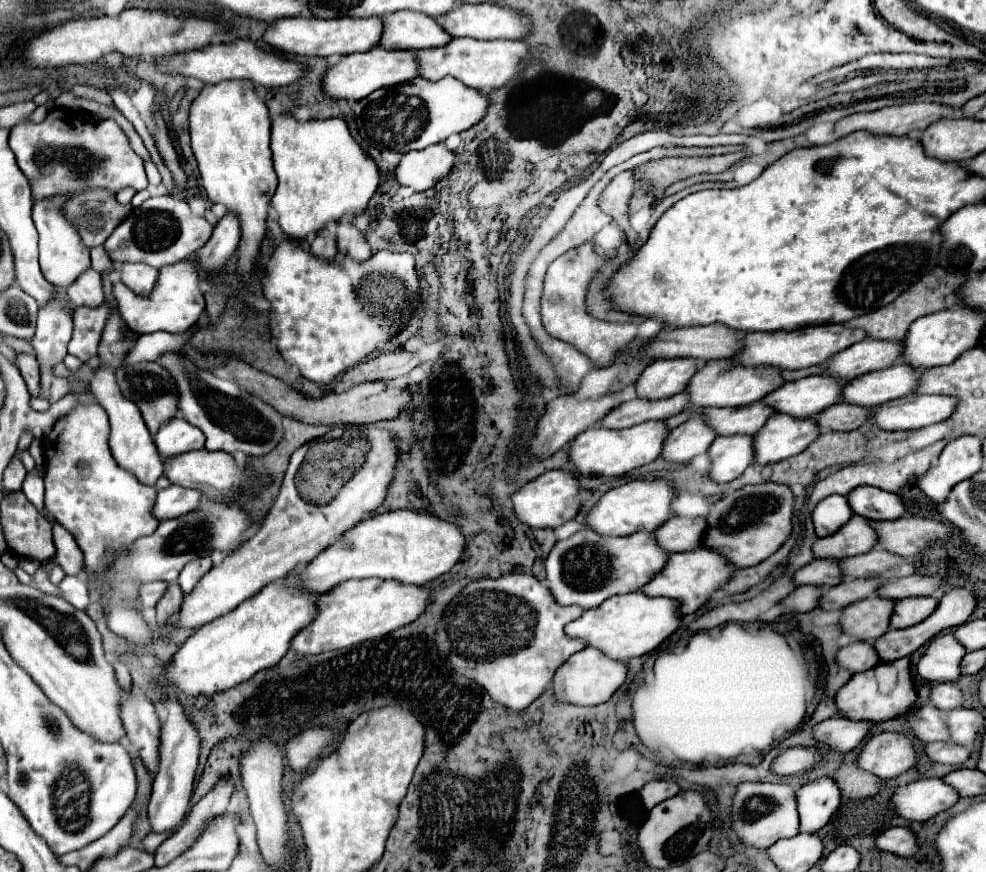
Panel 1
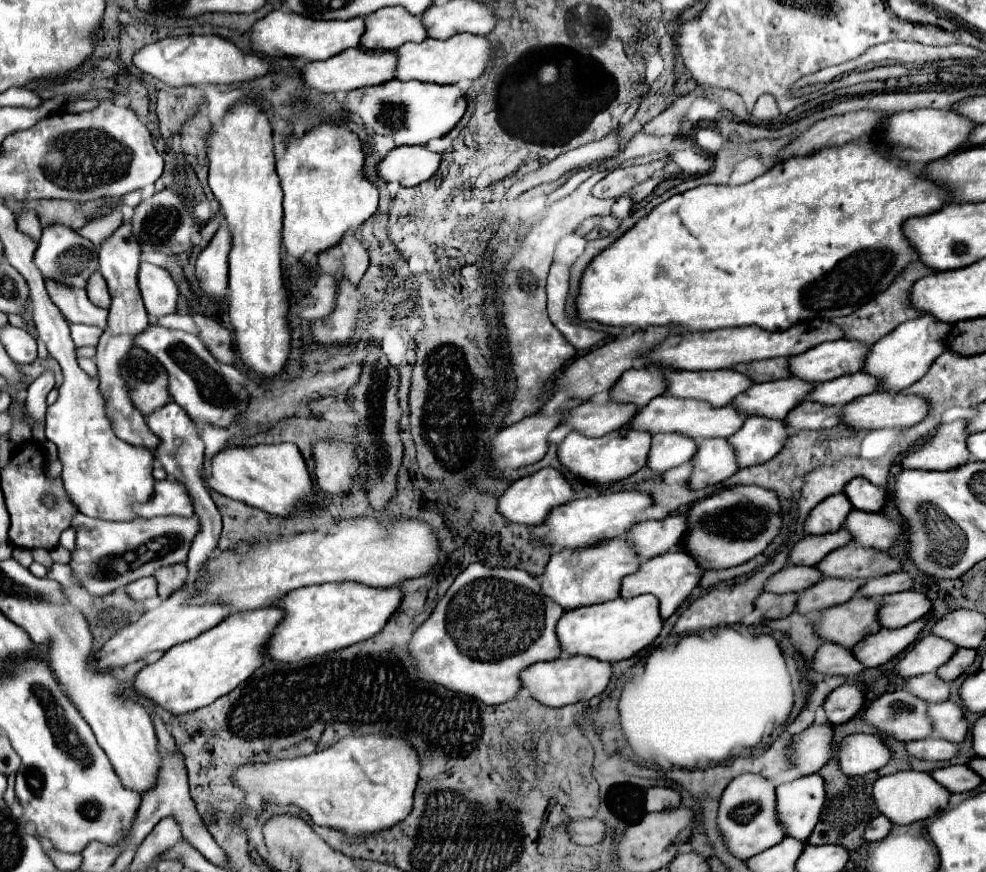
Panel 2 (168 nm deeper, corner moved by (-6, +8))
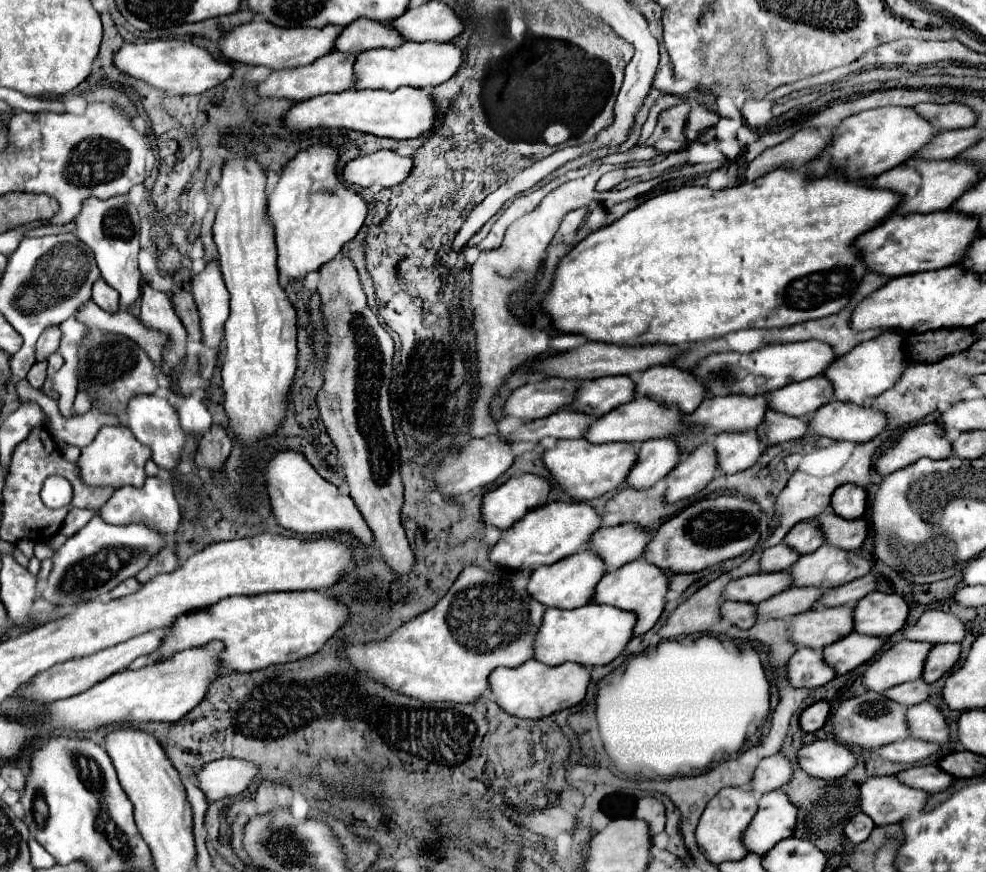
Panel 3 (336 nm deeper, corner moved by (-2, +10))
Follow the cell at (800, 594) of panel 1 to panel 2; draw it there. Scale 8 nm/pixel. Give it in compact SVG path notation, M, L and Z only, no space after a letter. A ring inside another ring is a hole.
M762 593L754 607L762 613L762 619L782 619L790 615L796 607L796 595L786 593L786 595L774 595L774 593Z

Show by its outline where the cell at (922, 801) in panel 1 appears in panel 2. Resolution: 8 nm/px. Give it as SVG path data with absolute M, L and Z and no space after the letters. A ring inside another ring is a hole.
M900 771L894 775L880 777L874 783L872 795L874 795L878 811L886 819L890 819L894 825L910 825L914 821L928 819L934 813L946 809L950 799L950 793L942 785L938 785L928 773L920 773L920 771Z

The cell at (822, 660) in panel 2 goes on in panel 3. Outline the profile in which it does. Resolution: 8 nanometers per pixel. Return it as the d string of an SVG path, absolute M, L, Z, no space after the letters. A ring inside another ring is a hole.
M798 649L792 659L788 661L788 679L794 685L806 685L806 687L822 687L828 681L836 677L836 671L832 665L828 665L822 657L822 651L818 649Z

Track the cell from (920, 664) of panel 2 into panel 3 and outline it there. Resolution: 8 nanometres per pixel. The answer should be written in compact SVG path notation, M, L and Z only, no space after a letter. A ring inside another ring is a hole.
M904 639L884 649L864 673L864 685L876 693L884 693L894 685L922 677L926 657L934 645L926 641Z

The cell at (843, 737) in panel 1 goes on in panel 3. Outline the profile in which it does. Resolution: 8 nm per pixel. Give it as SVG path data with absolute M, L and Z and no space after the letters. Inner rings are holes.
M778 751L776 755L760 761L750 787L758 793L780 789L782 785L786 785L790 781L792 773L794 773L794 769L792 769L790 759L782 751Z

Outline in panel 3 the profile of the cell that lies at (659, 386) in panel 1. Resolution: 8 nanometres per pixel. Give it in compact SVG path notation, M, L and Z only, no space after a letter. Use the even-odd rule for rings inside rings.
M628 375L592 379L582 385L582 393L578 395L578 401L574 401L574 407L600 417L618 405L630 403L634 399L634 389L634 381Z

